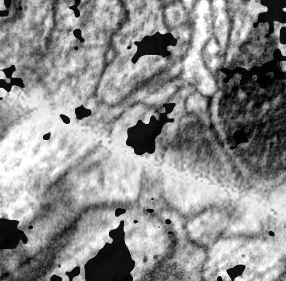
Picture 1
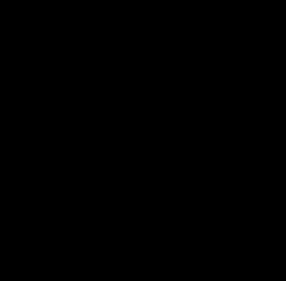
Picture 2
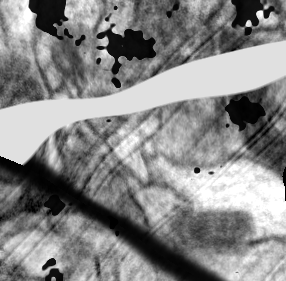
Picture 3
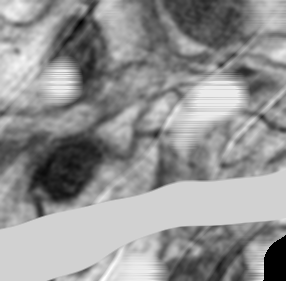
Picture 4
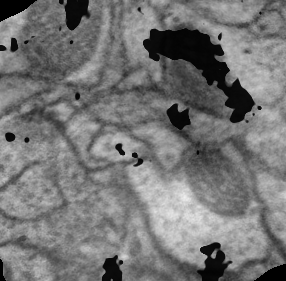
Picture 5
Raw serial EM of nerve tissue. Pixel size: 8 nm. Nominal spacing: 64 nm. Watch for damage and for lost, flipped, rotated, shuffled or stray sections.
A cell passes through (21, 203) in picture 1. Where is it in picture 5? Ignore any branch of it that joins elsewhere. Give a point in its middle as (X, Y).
(208, 211)

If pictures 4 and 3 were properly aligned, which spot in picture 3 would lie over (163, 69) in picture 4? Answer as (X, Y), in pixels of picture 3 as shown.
(87, 164)

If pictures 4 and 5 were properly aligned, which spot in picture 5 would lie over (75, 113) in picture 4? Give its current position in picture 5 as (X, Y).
(208, 122)

